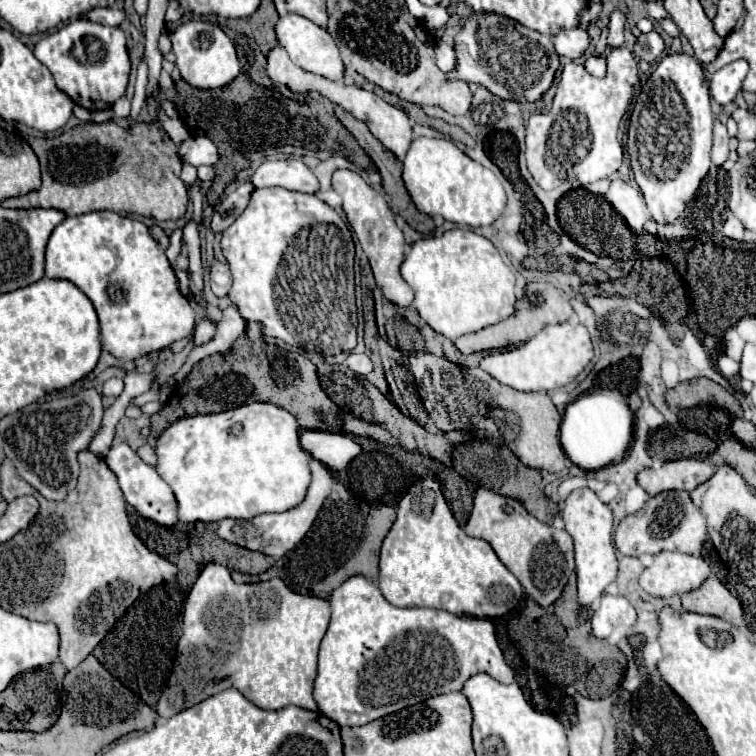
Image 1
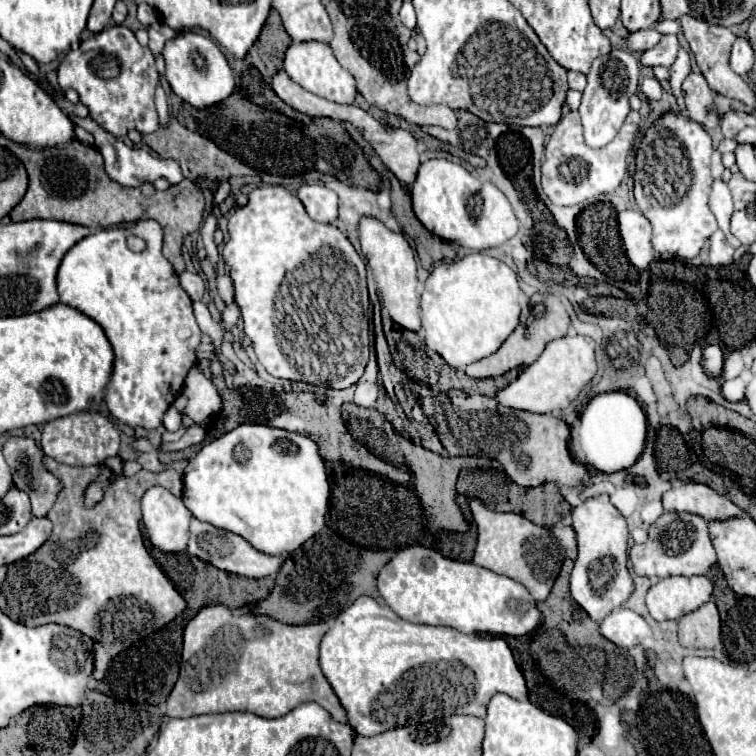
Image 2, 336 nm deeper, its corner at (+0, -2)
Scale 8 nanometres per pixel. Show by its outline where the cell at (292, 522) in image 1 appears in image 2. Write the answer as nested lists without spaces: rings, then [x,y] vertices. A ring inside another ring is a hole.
[[[197,518],[191,520],[191,540],[189,540],[189,554],[197,556],[203,562],[213,564],[219,570],[225,570],[229,574],[245,576],[245,578],[267,578],[275,576],[283,564],[283,558],[271,558],[267,554],[259,554],[247,540],[243,540],[237,534],[231,534],[227,530],[219,530],[207,522],[201,522]]]

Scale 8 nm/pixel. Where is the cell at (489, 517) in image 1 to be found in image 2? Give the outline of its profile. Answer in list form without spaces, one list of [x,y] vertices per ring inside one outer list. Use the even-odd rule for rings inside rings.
[[[477,498],[471,500],[469,508],[471,508],[473,520],[477,524],[477,534],[479,534],[477,548],[473,554],[473,564],[487,568],[495,574],[509,576],[515,582],[521,582],[537,602],[545,600],[565,560],[565,550],[559,546],[551,530],[529,522],[521,514],[493,512],[485,508],[483,502]]]

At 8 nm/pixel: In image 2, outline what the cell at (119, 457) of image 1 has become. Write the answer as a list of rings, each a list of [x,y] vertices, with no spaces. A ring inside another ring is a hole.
[[[153,486],[151,490],[145,492],[141,500],[143,508],[143,524],[147,528],[151,544],[161,550],[161,552],[183,552],[189,542],[189,522],[191,522],[191,512],[185,508],[181,498],[175,498],[169,490],[161,486]]]

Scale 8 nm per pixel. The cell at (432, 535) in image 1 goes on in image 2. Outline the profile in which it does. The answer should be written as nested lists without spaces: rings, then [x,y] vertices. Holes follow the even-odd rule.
[[[423,546],[403,548],[379,574],[379,592],[385,604],[413,624],[449,626],[463,634],[525,636],[539,626],[541,614],[529,590],[501,574],[477,568],[473,562],[443,558]]]

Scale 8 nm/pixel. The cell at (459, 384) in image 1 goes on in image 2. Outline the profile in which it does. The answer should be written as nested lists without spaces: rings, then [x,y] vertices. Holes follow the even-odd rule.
[[[437,396],[437,398],[425,398],[421,402],[423,414],[429,418],[433,428],[437,430],[437,436],[449,456],[481,456],[481,458],[491,458],[503,464],[507,476],[525,488],[535,488],[545,482],[557,482],[559,486],[579,486],[587,474],[587,468],[583,464],[577,464],[567,448],[571,440],[569,426],[561,420],[555,418],[553,414],[527,414],[521,410],[507,410],[505,406],[499,406],[495,398],[487,396],[471,396],[463,402],[463,406],[453,406],[453,402],[447,396]]]

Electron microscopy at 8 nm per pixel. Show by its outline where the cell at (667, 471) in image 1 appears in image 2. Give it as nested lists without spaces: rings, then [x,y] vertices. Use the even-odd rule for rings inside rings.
[[[685,482],[665,492],[663,506],[667,512],[689,512],[705,520],[731,520],[743,514],[727,496],[697,482]]]

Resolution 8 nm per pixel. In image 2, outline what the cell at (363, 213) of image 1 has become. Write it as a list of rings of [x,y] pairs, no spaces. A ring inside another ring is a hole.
[[[363,218],[359,224],[359,240],[361,240],[361,254],[365,256],[369,268],[373,270],[375,282],[381,292],[381,304],[387,308],[393,322],[403,326],[405,330],[419,332],[419,292],[417,292],[417,264],[413,250],[405,236],[399,232],[391,232],[375,218]]]

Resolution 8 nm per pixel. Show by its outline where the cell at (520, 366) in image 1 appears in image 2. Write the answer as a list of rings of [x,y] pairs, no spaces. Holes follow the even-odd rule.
[[[563,336],[549,342],[539,360],[527,366],[515,382],[511,382],[497,394],[497,402],[507,408],[533,414],[553,414],[565,410],[597,372],[593,348],[595,342],[589,336]]]

